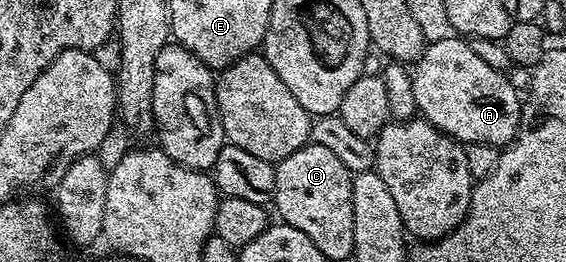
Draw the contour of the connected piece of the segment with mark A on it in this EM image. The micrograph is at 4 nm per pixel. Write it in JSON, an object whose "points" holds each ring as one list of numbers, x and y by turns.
{"points":[[451,35,431,41,422,51,422,56,412,65,412,95,416,95,418,113,428,123,432,123,442,133,454,137,463,143,479,141,489,145,505,147,518,130,518,120,522,114,523,98,518,97,512,82,506,78,507,74,501,69,488,67,476,51,472,51,469,40,458,35]]}

